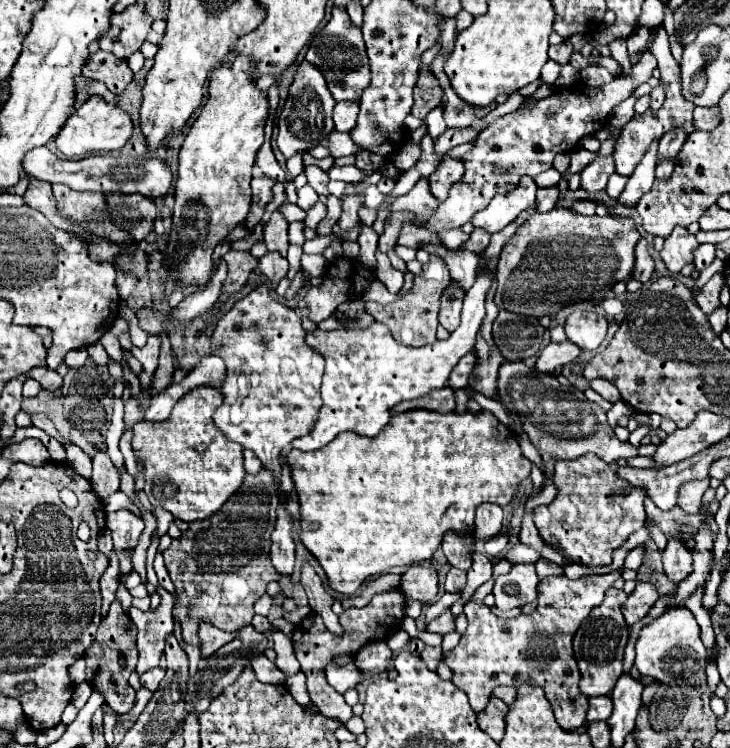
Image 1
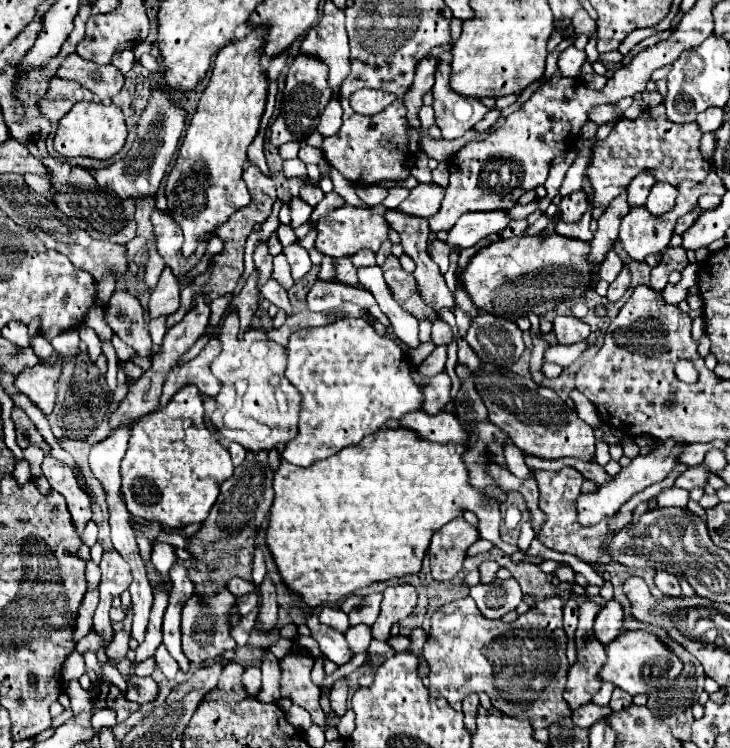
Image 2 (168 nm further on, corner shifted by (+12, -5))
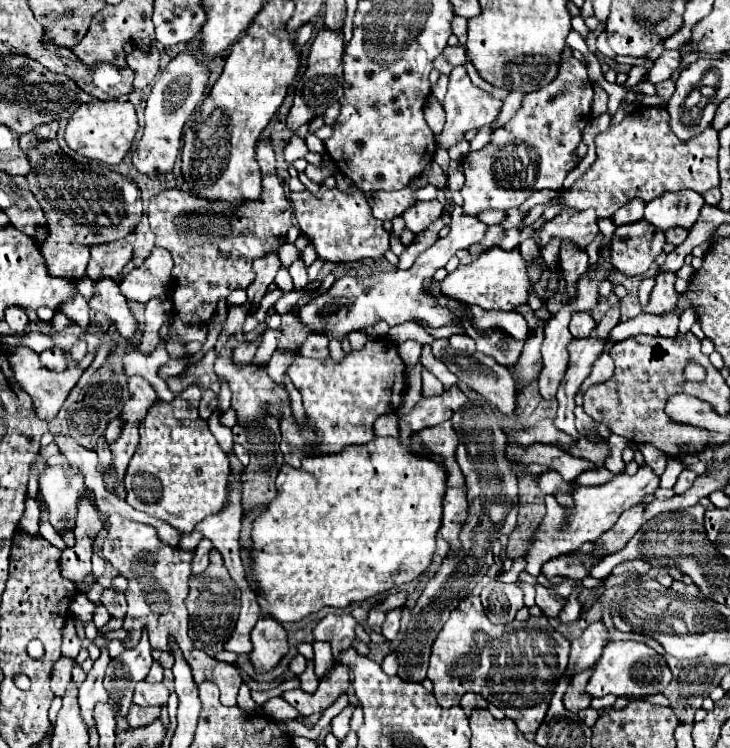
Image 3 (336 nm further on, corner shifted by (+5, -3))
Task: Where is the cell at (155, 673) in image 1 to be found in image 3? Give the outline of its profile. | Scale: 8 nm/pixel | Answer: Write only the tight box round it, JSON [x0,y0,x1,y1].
[133,680,169,706]

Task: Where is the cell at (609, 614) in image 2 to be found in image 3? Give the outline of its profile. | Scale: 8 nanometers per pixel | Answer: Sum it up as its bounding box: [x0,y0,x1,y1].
[569,622,609,672]

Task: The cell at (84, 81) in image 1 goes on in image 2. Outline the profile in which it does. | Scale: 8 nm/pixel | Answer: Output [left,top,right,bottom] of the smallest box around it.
[38,76,94,122]

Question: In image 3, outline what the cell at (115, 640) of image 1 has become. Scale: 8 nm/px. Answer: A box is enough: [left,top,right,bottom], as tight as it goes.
[125,704,161,728]

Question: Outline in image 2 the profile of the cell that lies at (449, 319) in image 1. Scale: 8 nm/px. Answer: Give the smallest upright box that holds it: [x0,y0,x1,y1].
[432,320,452,346]

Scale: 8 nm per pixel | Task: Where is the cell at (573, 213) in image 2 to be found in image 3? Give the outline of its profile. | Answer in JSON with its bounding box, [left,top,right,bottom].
[533,210,599,248]

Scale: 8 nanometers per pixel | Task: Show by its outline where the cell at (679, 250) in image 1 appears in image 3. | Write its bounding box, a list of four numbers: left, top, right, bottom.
[645,272,679,314]

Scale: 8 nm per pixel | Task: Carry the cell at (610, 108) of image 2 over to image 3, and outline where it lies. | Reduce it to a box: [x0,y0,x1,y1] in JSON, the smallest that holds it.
[591,86,607,118]

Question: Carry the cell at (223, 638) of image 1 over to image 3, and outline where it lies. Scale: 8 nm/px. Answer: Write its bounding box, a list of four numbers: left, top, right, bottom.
[185,548,239,656]

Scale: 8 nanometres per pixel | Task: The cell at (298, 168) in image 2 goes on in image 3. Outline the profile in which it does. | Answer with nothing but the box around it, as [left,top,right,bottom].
[285,134,309,162]

